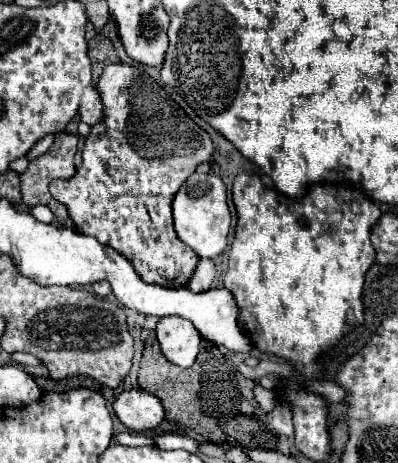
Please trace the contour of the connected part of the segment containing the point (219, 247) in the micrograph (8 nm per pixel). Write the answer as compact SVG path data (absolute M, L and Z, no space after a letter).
M194 172L176 192L174 202L174 230L178 238L190 246L200 258L216 258L226 248L226 236L230 230L230 210L226 204L226 186L216 174Z

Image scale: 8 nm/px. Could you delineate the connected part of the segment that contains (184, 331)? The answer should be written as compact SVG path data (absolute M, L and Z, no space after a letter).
M180 316L160 318L156 326L156 336L162 354L176 366L190 368L200 350L200 332L196 326Z

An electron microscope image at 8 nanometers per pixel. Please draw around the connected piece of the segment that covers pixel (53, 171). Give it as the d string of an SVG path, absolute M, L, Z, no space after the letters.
M56 134L54 144L50 150L36 160L32 160L22 174L22 200L30 208L36 204L50 206L52 212L56 212L62 204L54 200L48 192L48 184L54 178L70 178L74 168L74 154L76 154L78 138L74 134Z

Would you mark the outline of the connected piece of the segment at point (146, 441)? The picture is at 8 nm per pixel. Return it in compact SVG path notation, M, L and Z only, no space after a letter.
M122 432L122 434L114 434L116 442L122 446L152 446L154 440L150 436L144 434L134 434L134 432Z

